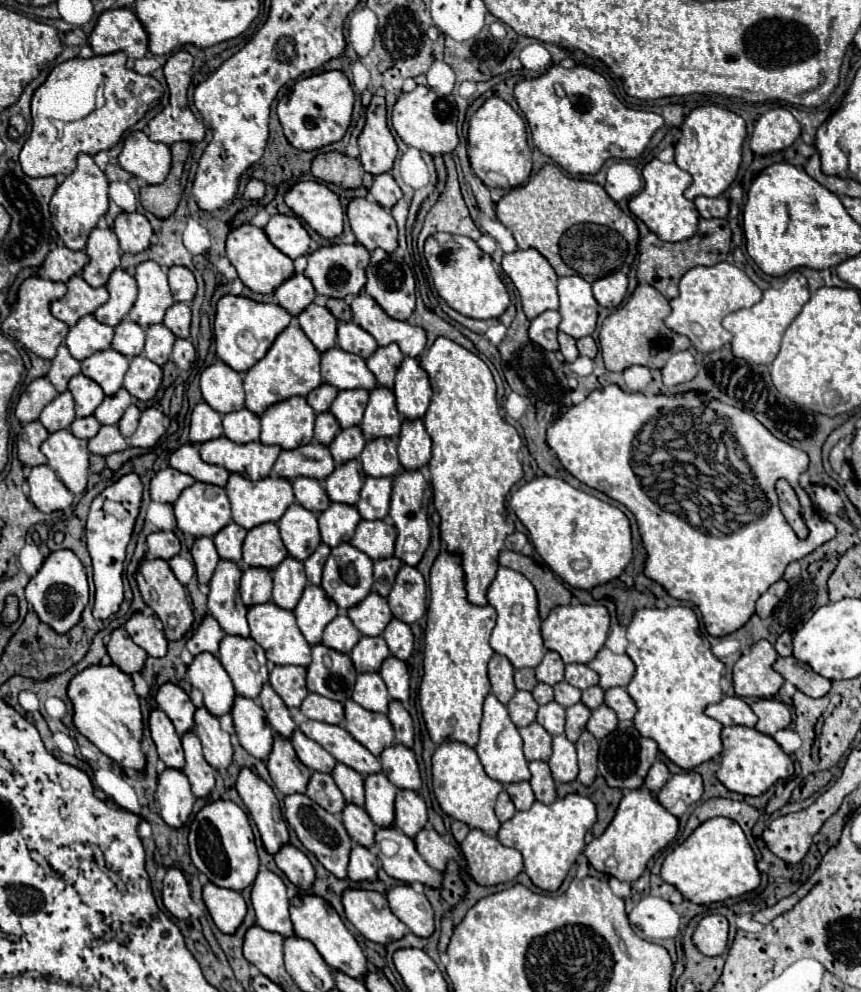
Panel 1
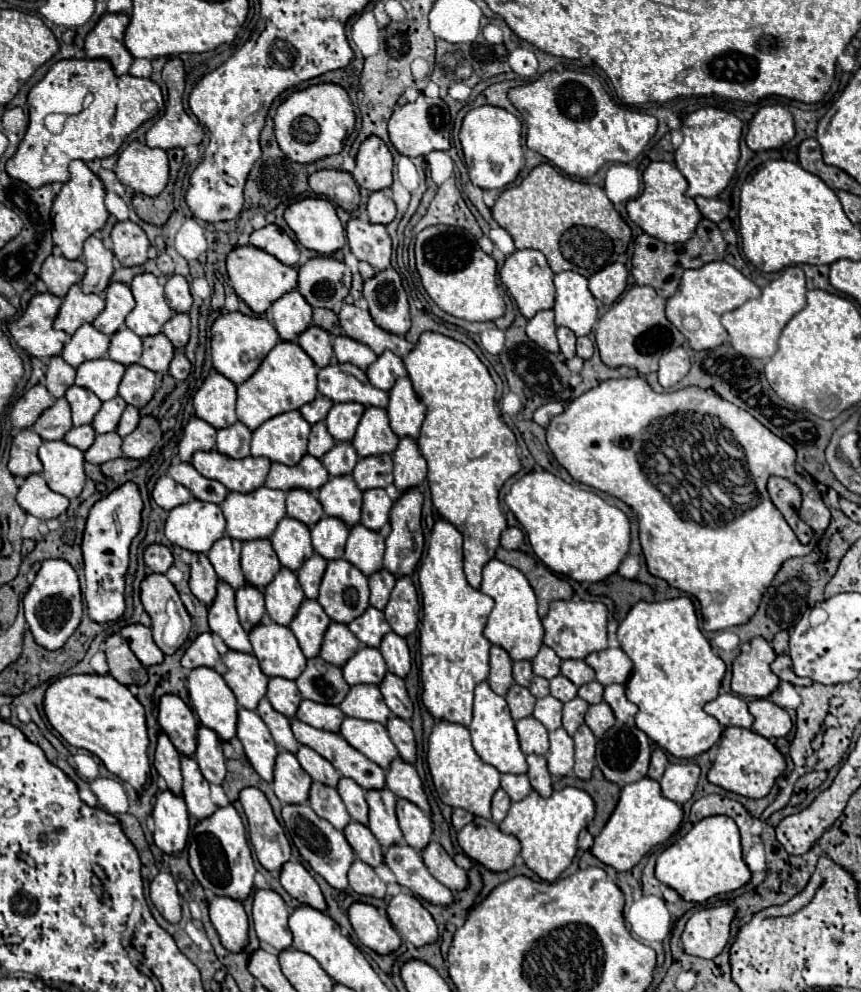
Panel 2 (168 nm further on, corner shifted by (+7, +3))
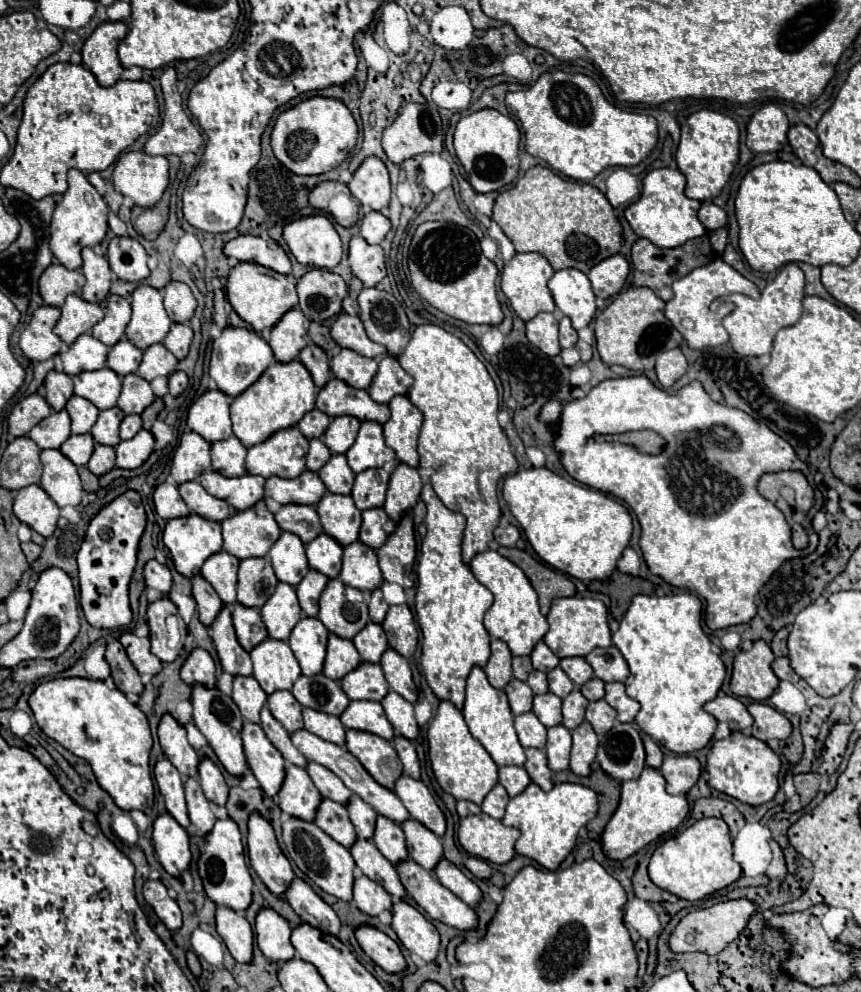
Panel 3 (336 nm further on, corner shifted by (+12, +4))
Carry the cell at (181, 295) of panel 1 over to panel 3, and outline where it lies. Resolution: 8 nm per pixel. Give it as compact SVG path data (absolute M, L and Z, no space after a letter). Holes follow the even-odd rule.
M172 281L164 287L164 307L174 323L188 323L196 311L196 299L186 283Z

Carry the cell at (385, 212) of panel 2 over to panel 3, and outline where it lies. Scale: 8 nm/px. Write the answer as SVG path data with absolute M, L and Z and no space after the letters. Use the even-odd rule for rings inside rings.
M370 211L364 219L362 219L362 227L360 227L360 235L366 239L366 243L370 245L378 245L384 235L390 231L390 221L378 213L378 211Z

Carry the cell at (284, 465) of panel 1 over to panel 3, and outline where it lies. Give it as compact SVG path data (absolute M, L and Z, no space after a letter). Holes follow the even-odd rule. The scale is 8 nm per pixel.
M306 469L296 479L266 479L264 491L266 497L272 497L280 505L316 505L324 497L326 487L316 473Z

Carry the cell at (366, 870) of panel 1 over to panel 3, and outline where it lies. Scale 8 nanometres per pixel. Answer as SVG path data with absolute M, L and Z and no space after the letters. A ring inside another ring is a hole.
M360 875L354 883L354 899L352 899L354 907L358 907L362 913L366 915L380 915L382 911L390 911L392 909L392 897L384 891L384 887L380 887L378 883L374 883L372 879Z

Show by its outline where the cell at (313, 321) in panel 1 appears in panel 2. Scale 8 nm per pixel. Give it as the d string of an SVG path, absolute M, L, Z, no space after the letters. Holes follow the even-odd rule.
M311 324L305 332L299 334L297 338L299 346L313 358L317 366L325 366L331 362L333 356L333 346L331 346L331 334L325 332L321 326Z

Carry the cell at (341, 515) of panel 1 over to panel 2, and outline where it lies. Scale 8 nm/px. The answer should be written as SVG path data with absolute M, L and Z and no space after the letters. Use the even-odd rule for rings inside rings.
M333 516L321 518L311 528L313 550L325 560L335 560L343 556L345 536L349 536L349 526L343 520L333 518Z

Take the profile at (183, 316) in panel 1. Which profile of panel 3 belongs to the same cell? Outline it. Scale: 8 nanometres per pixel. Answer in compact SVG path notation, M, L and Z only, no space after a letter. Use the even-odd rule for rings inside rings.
M174 323L172 325L172 331L164 339L164 347L176 359L184 359L188 355L190 343L192 343L192 329L188 325L180 325L180 323Z

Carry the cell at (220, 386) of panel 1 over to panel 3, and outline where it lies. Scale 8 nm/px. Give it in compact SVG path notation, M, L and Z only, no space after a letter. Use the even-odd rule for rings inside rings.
M206 391L190 409L188 409L188 427L204 437L208 443L224 441L232 437L230 423L230 403L222 391Z

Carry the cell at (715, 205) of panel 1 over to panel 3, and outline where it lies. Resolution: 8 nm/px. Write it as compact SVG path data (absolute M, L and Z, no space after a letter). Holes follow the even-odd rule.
M708 203L708 205L702 205L700 211L698 211L698 217L702 221L702 225L708 229L708 231L714 231L714 229L720 229L720 227L726 227L728 223L728 215L722 207L714 205L714 203Z

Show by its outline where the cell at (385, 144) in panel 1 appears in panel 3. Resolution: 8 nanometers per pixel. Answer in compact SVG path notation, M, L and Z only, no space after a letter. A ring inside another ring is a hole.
M372 157L366 159L354 173L350 181L352 195L360 201L360 205L366 205L374 211L382 211L390 203L390 177L386 165Z

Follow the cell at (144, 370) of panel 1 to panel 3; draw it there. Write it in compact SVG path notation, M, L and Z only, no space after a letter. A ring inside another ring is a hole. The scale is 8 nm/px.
M136 373L126 375L122 379L122 393L118 399L118 407L126 413L126 415L140 415L148 405L152 405L154 401L154 393L150 389L150 383L140 379Z

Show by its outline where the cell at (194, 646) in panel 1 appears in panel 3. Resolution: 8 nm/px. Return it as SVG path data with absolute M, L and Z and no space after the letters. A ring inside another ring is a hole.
M194 649L192 655L186 659L180 675L182 675L182 681L190 687L202 685L206 689L212 689L212 687L216 687L214 671L216 671L216 667L214 667L210 653L204 649Z

